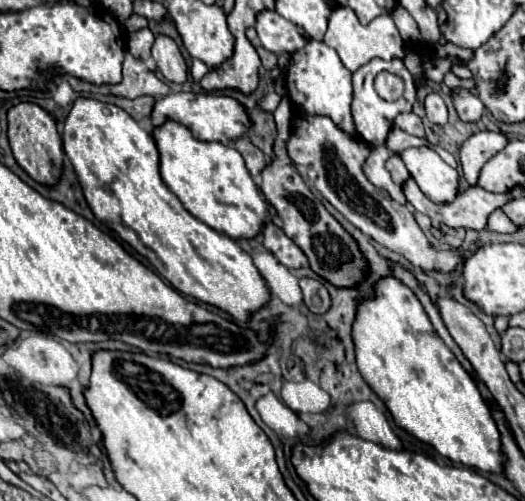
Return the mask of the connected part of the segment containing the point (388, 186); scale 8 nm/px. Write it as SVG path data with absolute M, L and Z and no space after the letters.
M386 145L374 147L374 149L370 151L370 155L368 155L368 159L364 161L362 171L364 171L364 175L366 175L376 187L386 189L392 199L396 199L398 203L404 205L404 203L406 203L406 197L404 197L404 193L402 193L402 187L396 185L396 183L390 179L390 173L388 173L386 167L384 167L386 159L390 157L390 153L392 153L392 151L390 151Z

